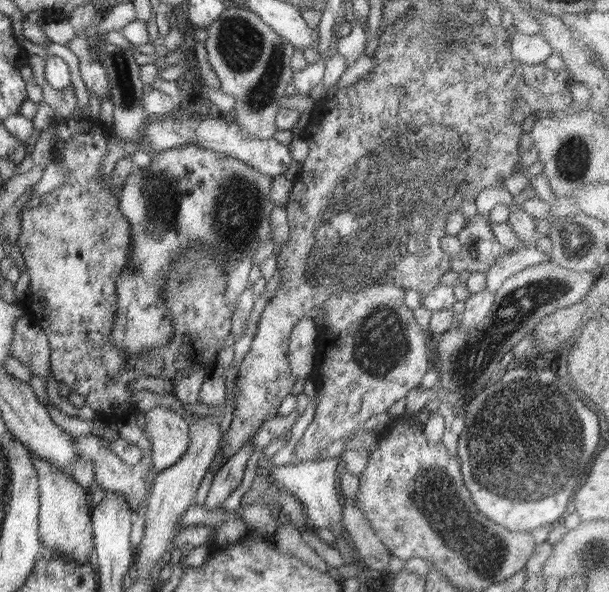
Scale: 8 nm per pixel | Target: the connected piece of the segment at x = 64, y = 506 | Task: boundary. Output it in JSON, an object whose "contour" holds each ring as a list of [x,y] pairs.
{"contour":[[[31,453],[39,486],[38,533],[45,551],[57,552],[67,558],[85,562],[91,559],[93,550],[92,516],[90,515],[90,492],[63,472],[50,460]]]}

